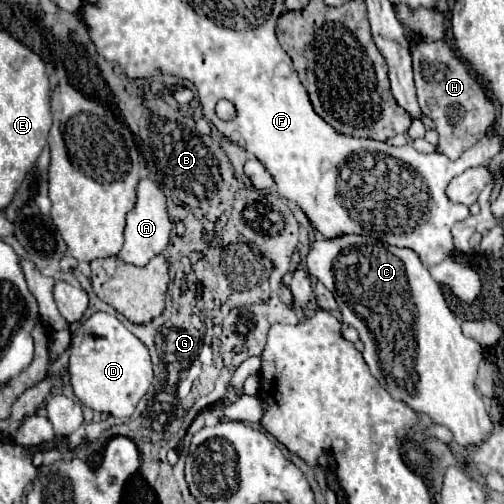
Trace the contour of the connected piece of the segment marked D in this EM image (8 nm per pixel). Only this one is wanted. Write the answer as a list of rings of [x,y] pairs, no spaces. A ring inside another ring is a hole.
[[[106,312],[92,314],[72,336],[68,374],[74,394],[84,406],[94,412],[108,412],[116,418],[130,418],[154,380],[150,352],[144,342],[136,338],[116,316]]]

